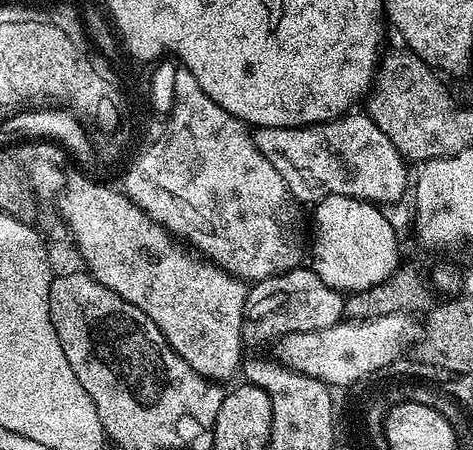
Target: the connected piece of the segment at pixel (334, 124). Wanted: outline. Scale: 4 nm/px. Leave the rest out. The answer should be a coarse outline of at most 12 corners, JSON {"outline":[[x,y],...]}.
{"outline":[[369,113],[330,119],[330,142],[282,142],[292,198],[375,204],[407,193],[405,159]]}

